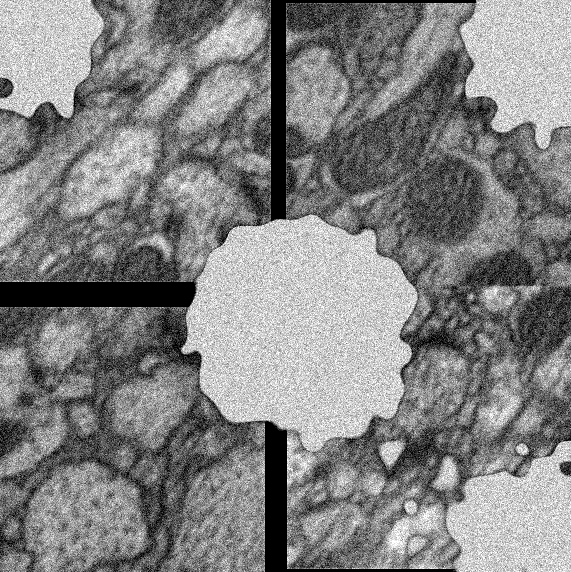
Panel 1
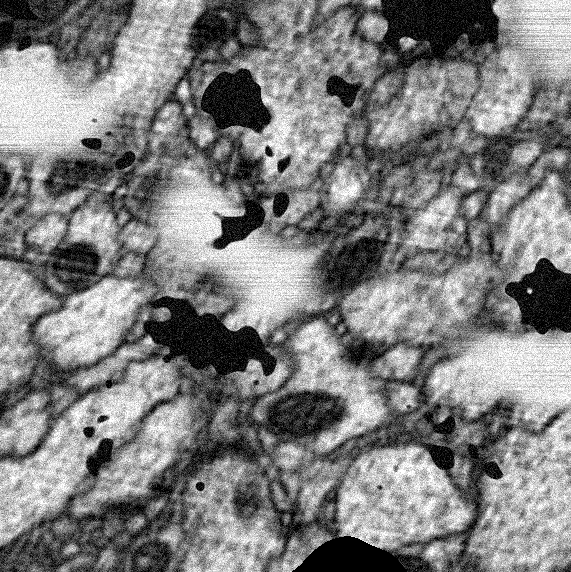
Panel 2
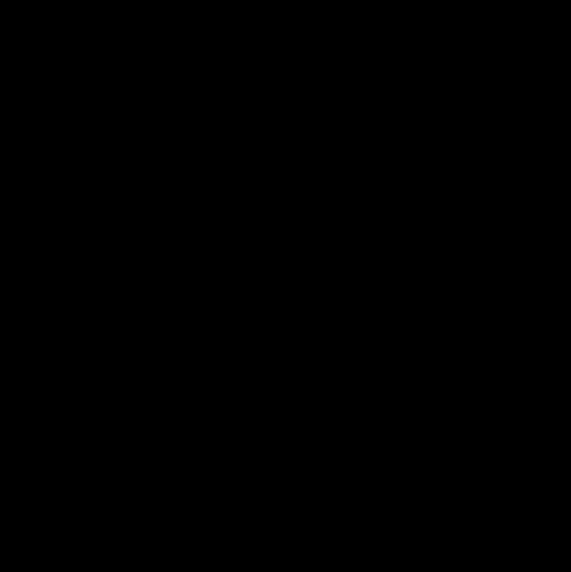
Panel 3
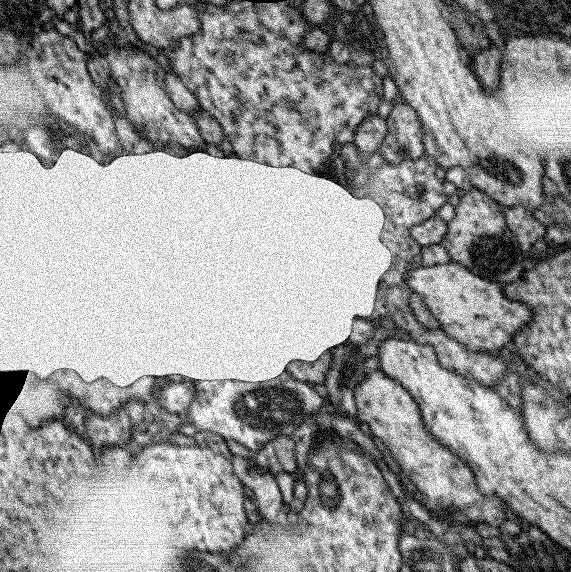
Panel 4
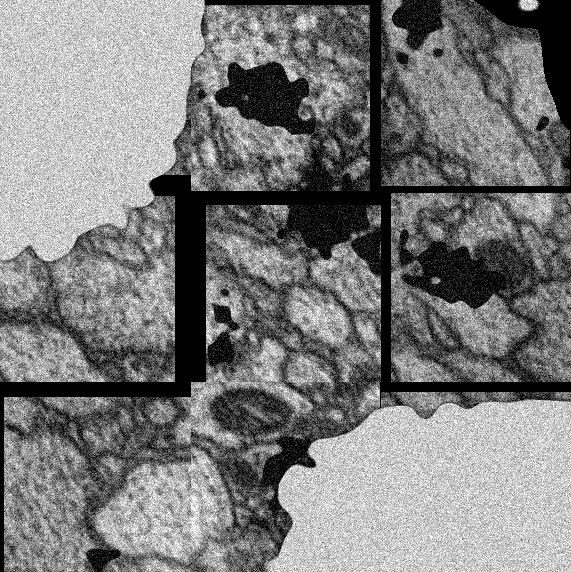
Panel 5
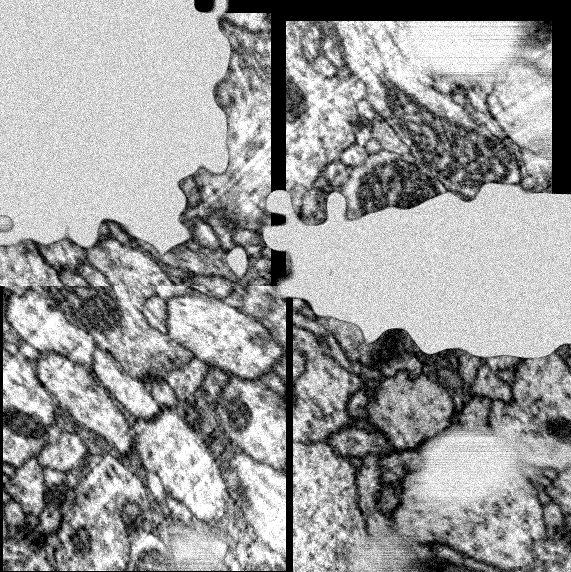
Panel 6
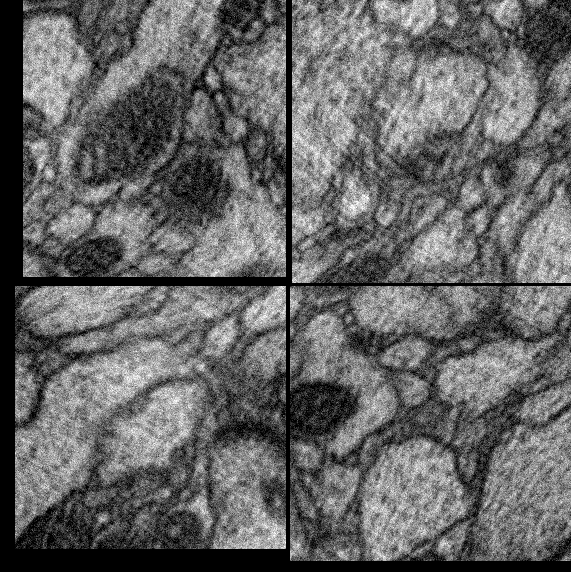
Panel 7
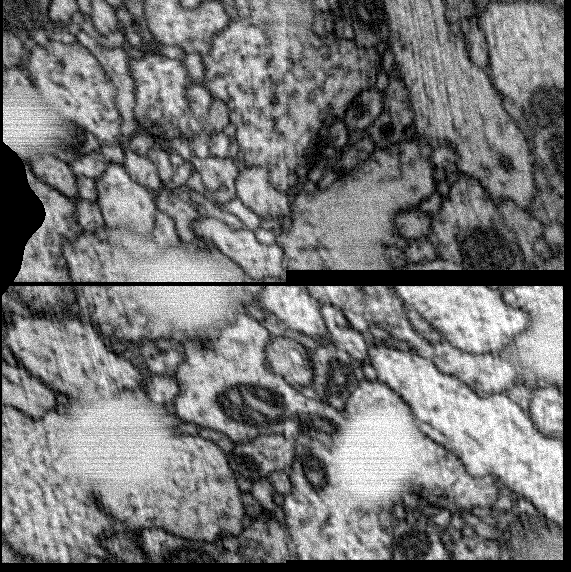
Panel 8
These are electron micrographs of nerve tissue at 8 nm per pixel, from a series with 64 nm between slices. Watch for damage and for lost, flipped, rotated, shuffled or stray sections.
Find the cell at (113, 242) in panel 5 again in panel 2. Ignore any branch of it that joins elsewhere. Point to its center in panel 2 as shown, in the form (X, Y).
(431, 263)

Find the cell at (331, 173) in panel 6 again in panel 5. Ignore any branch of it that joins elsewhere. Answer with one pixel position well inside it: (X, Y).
(332, 145)

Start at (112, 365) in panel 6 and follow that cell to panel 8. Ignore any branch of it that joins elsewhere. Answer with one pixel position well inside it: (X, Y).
(347, 337)

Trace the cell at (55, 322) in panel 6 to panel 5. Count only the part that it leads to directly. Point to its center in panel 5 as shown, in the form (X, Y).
(308, 309)

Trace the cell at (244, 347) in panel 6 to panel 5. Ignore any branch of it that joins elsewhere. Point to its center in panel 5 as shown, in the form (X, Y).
(483, 323)

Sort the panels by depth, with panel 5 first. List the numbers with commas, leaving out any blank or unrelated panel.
5, 8, 4, 2, 7, 1, 6

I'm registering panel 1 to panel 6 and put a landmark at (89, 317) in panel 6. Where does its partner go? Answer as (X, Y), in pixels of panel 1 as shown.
(182, 31)

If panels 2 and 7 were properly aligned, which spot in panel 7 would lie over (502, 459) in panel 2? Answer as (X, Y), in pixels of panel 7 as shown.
(507, 446)

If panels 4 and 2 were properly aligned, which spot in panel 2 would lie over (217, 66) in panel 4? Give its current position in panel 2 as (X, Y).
(339, 65)

